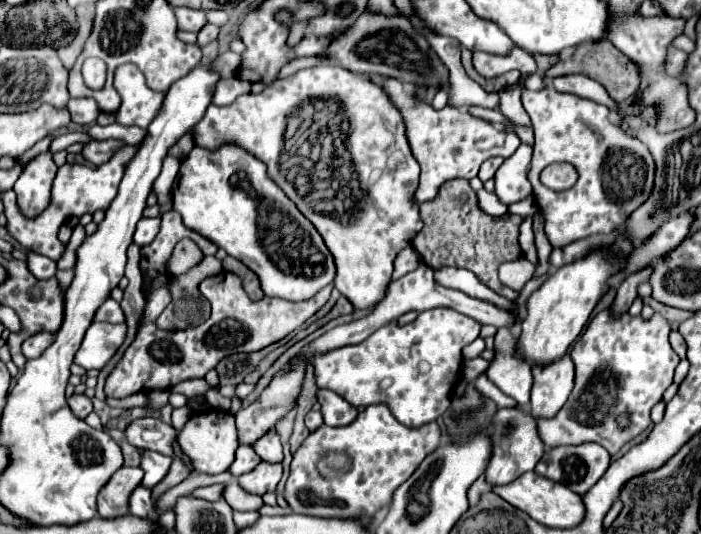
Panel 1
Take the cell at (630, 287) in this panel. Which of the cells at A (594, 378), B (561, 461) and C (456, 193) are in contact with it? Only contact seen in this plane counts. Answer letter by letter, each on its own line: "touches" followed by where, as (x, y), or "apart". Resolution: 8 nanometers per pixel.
A: touches (618, 315)
B: apart
C: apart

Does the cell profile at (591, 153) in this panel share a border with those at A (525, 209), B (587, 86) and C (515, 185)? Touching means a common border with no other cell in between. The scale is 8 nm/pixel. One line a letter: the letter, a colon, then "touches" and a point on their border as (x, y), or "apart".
A: touches (534, 202)
B: touches (583, 97)
C: touches (529, 169)

